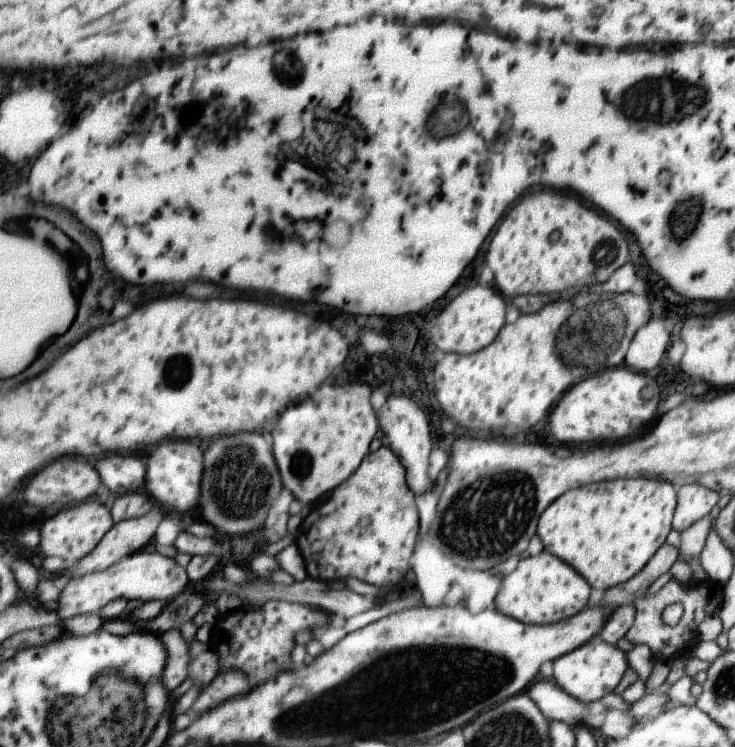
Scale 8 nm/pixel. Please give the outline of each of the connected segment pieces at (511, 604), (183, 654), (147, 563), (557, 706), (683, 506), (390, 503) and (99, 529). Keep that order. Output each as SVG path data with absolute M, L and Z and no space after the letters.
M541 552L519 560L515 570L503 576L495 596L495 608L499 608L501 614L525 624L551 624L587 608L590 592L589 584L568 563L561 562L556 555Z
M181 626L165 631L161 638L165 642L165 648L169 650L169 662L165 666L165 686L169 692L173 692L177 686L183 684L189 672L191 654L189 654L189 643L181 636Z
M151 548L132 554L105 570L69 580L61 589L61 598L55 604L59 606L59 610L56 611L59 614L59 620L63 622L73 616L97 613L102 606L107 606L109 602L118 599L129 602L142 600L143 603L151 602L151 600L165 600L168 603L187 588L189 581L186 567L179 566L173 558Z
M533 680L533 686L529 686L526 694L548 721L557 720L567 726L581 724L595 728L603 720L603 714L591 714L589 703L579 702L566 692L557 690L549 681Z
M697 483L678 487L676 512L673 513L673 530L678 533L687 530L693 522L709 514L718 500L719 495L716 491L699 486Z
M381 445L379 450L369 452L357 468L357 474L351 474L341 482L321 506L317 503L311 512L302 518L294 533L295 544L303 550L305 572L309 578L328 583L333 580L357 578L361 582L371 582L377 588L385 588L403 578L409 568L409 556L413 552L417 534L417 510L413 504L413 494L405 486L405 470L393 456L393 452Z
M91 498L78 506L58 512L41 526L41 550L49 557L58 557L65 568L75 566L85 556L89 556L100 545L103 537L116 524L112 510L107 510L103 502Z

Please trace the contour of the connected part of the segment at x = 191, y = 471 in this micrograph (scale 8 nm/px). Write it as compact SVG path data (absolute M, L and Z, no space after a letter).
M169 442L169 446L155 448L153 456L149 458L145 490L149 490L149 495L153 494L153 498L157 498L157 502L165 508L189 512L191 508L195 508L195 504L197 507L199 505L204 474L205 460L201 446L193 442Z

